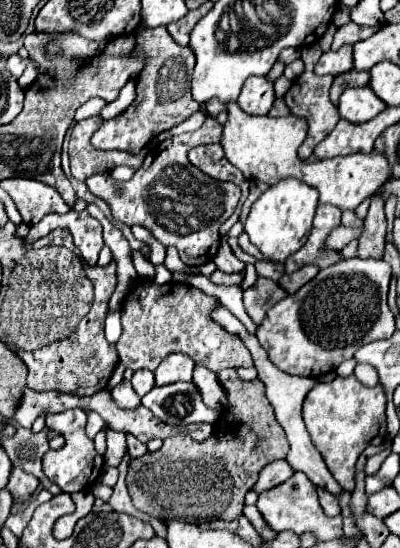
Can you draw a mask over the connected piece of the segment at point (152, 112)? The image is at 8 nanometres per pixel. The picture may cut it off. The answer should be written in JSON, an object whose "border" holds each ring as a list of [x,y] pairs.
{"border":[[[145,27],[137,35],[137,53],[143,57],[143,69],[137,77],[137,97],[119,117],[105,121],[93,135],[91,143],[97,149],[125,149],[139,153],[159,133],[183,123],[199,111],[199,103],[191,97],[191,73],[195,57],[189,47],[179,47],[165,27]]]}

